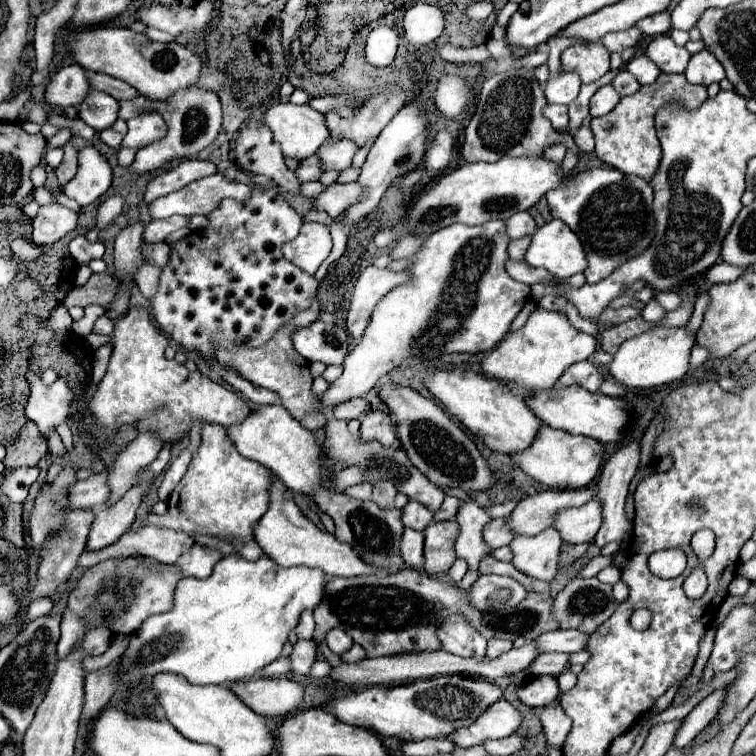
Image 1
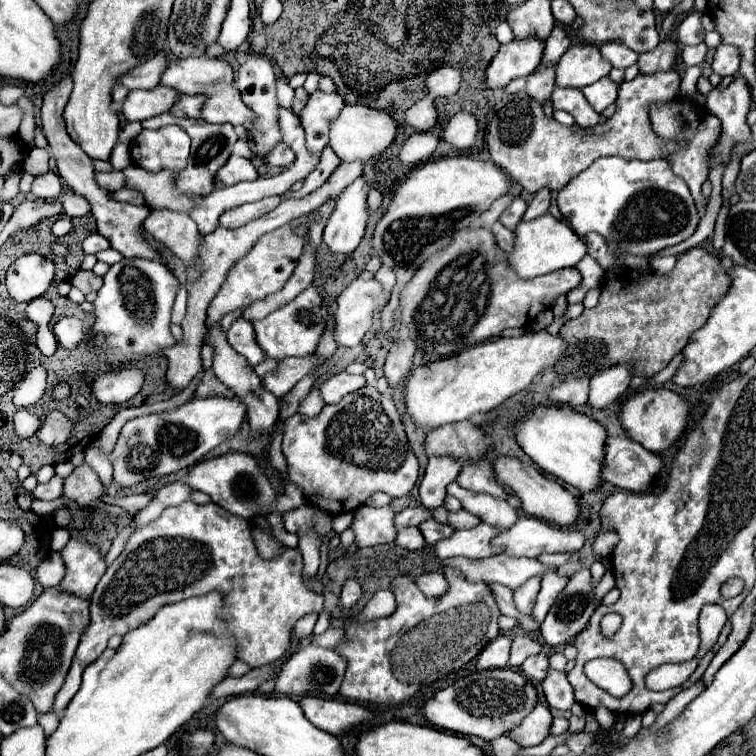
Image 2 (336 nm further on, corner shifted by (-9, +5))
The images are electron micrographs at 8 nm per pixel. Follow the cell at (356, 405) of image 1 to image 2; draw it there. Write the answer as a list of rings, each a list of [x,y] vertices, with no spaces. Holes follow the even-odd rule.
[[[339,372],[333,378],[329,378],[325,384],[321,384],[321,396],[323,396],[325,404],[337,404],[343,396],[347,396],[349,392],[355,392],[357,388],[363,388],[363,386],[365,386],[363,376]]]

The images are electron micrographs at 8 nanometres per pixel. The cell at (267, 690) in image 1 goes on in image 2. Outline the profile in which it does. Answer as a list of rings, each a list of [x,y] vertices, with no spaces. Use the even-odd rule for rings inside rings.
[[[307,696],[307,698],[301,698],[299,704],[301,704],[301,710],[305,712],[305,718],[311,724],[335,736],[341,736],[349,728],[357,724],[365,724],[373,718],[373,714],[363,706],[347,700],[339,700],[339,698]]]

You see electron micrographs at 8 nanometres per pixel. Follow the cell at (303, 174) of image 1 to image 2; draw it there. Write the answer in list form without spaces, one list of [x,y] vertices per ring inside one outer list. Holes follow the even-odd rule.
[[[279,142],[275,146],[275,150],[267,156],[267,162],[273,164],[273,166],[291,166],[293,160],[295,160],[295,152],[283,142]]]

